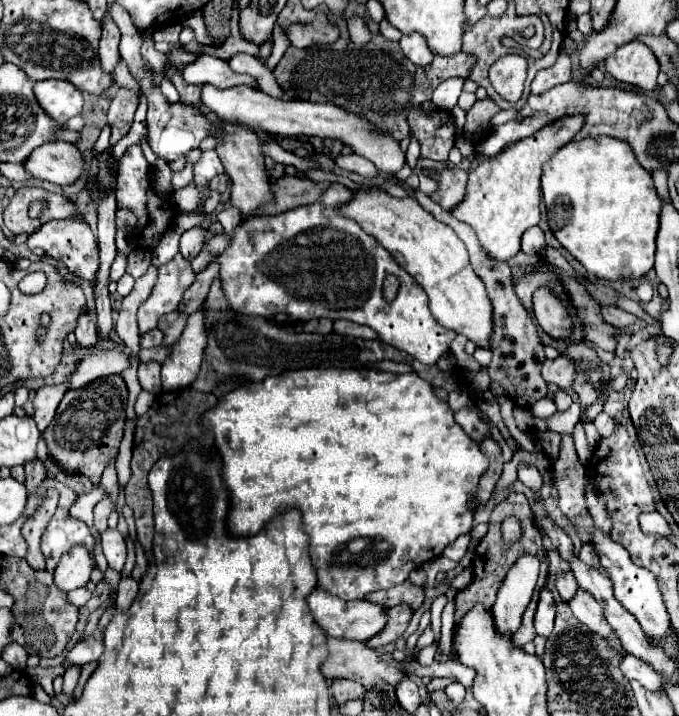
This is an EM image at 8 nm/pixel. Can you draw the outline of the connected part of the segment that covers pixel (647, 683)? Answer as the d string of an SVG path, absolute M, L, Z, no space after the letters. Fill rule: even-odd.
M625 654L625 658L621 658L621 662L619 662L619 668L621 668L621 672L627 676L627 680L637 680L637 682L641 682L645 688L655 690L655 692L661 692L661 690L663 690L663 688L661 688L661 678L659 678L659 674L657 674L651 666L647 666L647 664L643 664L641 660L637 660L635 656Z

